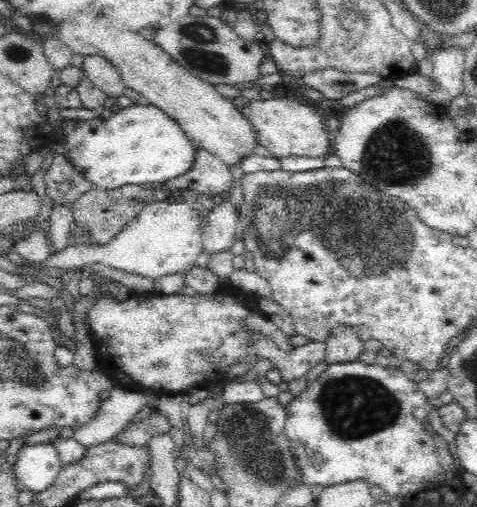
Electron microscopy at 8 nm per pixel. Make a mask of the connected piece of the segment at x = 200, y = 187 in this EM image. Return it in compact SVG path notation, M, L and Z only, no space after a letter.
M194 145L195 161L192 167L178 175L176 179L166 182L167 187L176 187L175 191L192 189L197 194L206 197L224 193L231 187L232 175L227 166L219 157L212 155L209 151L199 145Z

